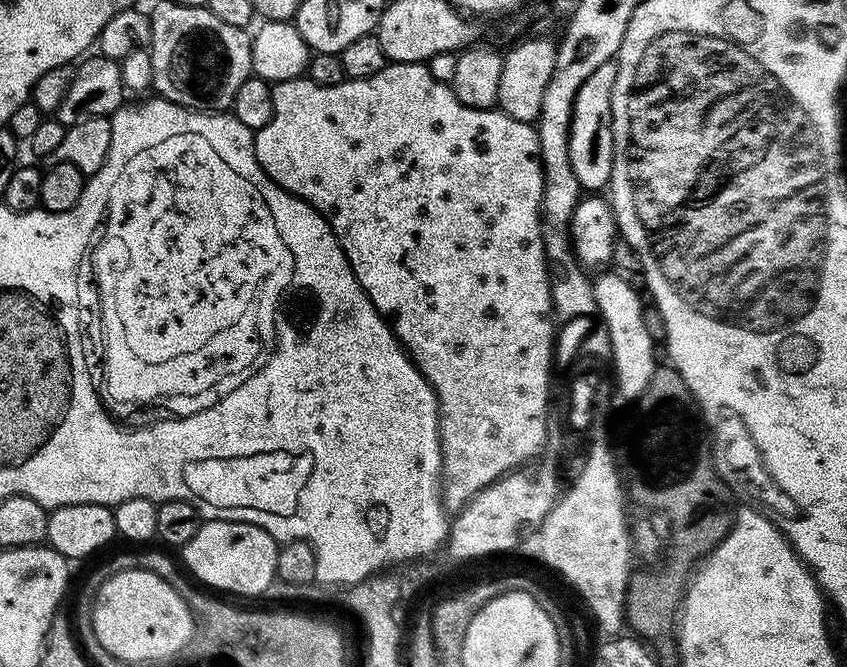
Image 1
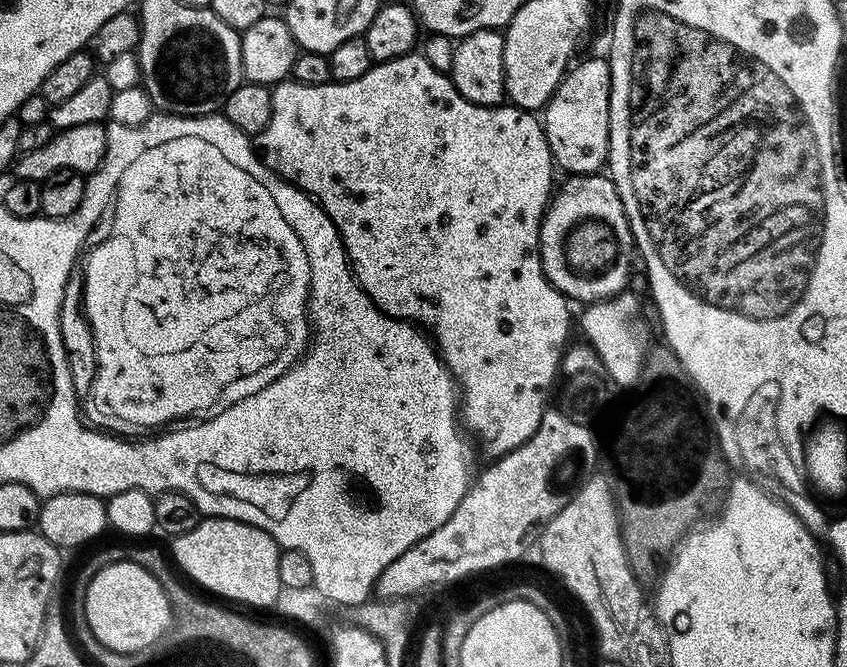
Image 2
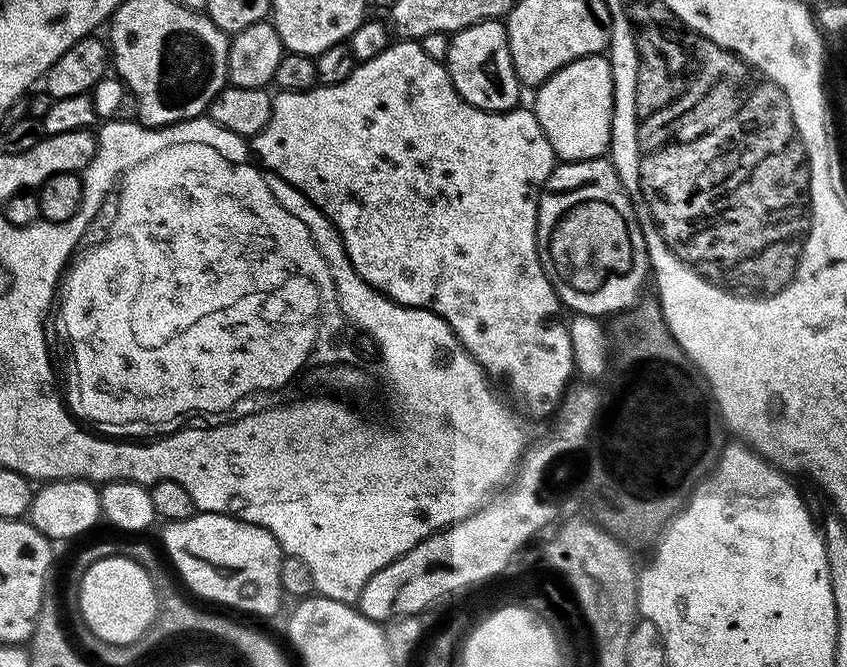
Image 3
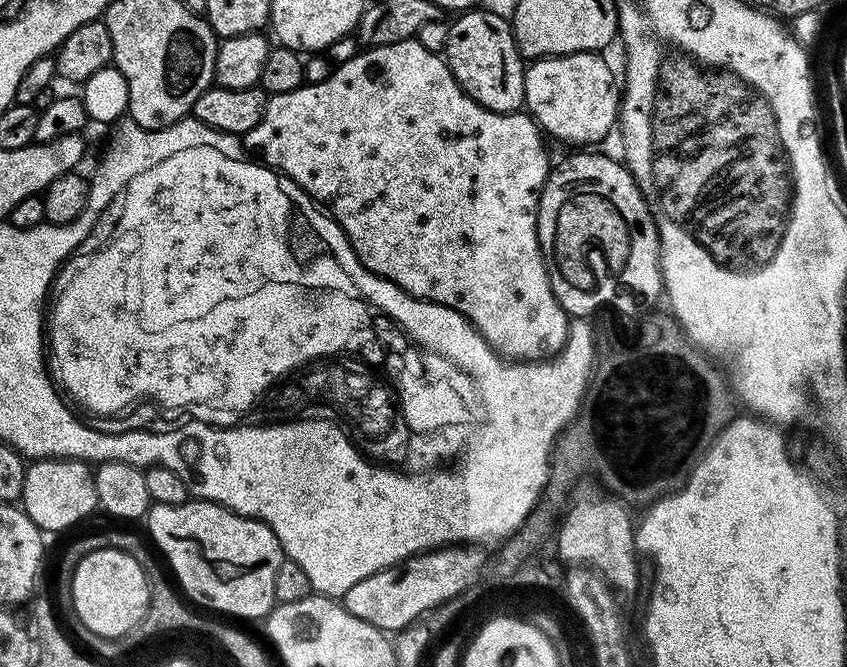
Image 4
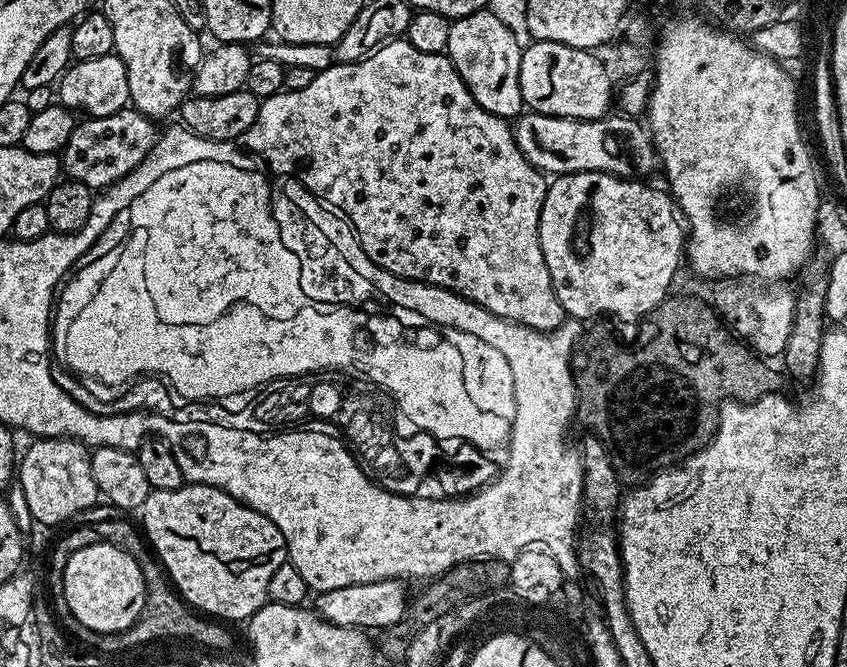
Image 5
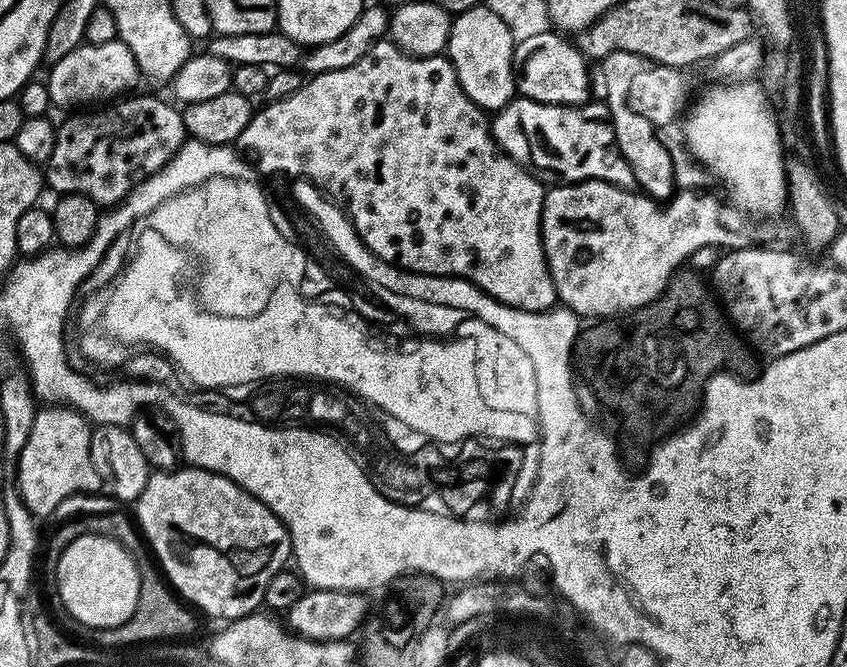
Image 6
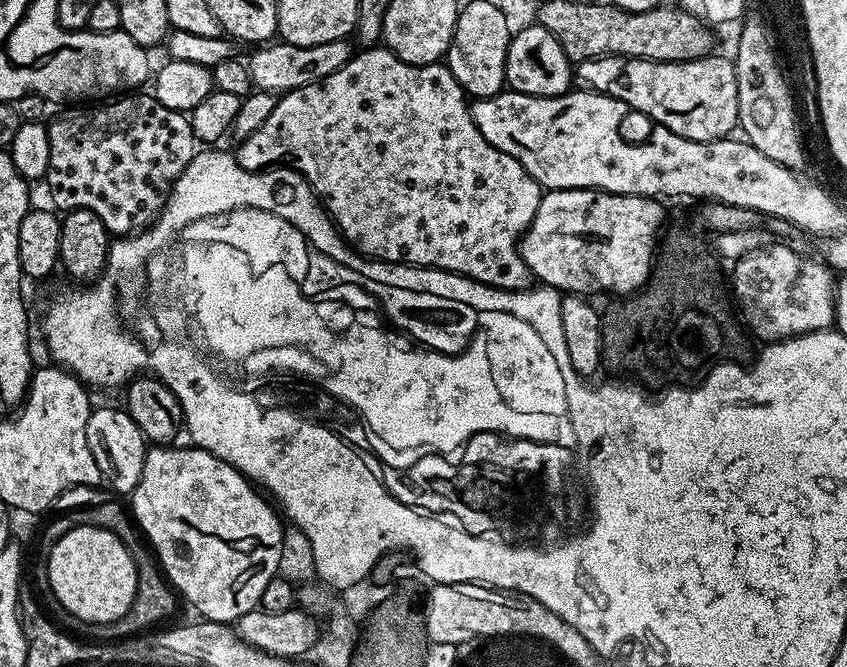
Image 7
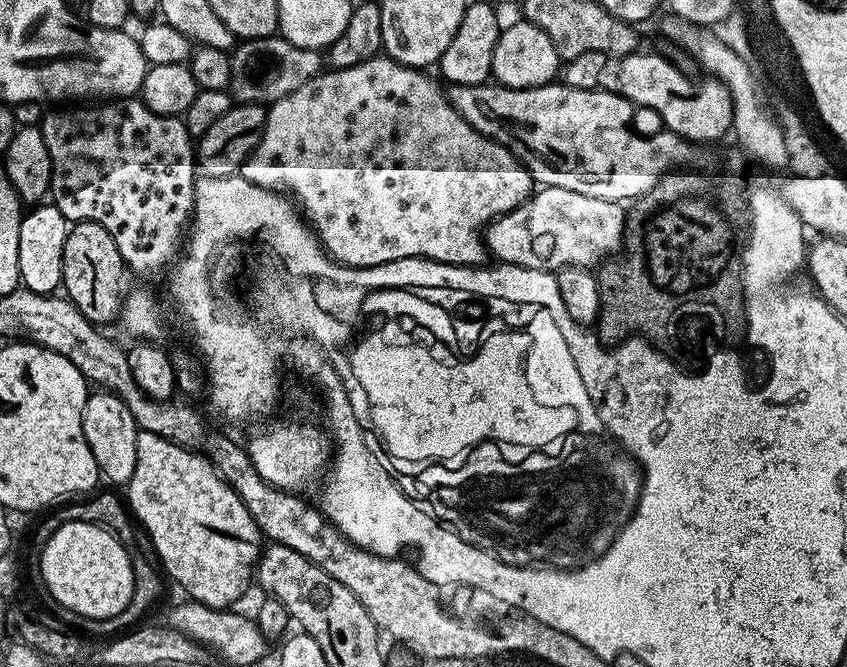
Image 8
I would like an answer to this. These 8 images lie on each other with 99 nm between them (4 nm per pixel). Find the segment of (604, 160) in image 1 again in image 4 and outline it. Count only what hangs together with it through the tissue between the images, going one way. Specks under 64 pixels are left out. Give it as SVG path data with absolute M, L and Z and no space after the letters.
M575 52L569 56L545 56L525 67L524 102L527 111L549 137L552 135L568 144L576 144L572 146L596 146L599 140L607 138L611 128L613 131L617 127L622 92L618 87L617 73L616 76L612 73L611 66L602 57L595 52Z

